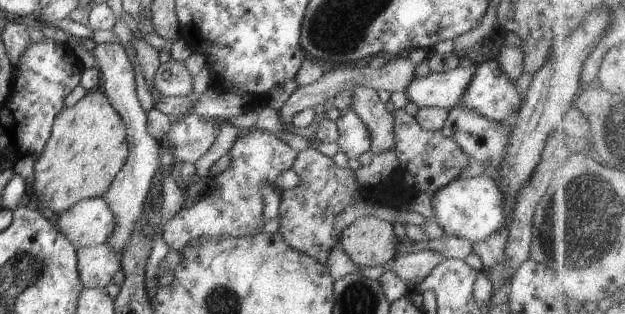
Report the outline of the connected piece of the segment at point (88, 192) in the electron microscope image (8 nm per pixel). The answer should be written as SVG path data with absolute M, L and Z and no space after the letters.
M87 92L55 117L41 156L33 163L35 179L30 191L37 207L49 207L58 215L79 201L102 197L128 156L124 120L104 92Z

